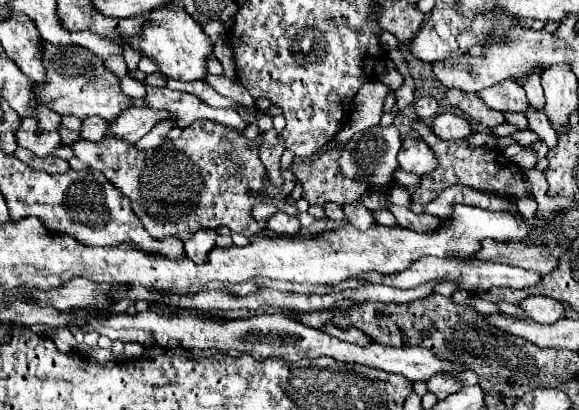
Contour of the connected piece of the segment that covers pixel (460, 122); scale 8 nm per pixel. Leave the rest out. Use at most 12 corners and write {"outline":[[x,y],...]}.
{"outline":[[441,113],[433,133],[441,139],[465,139],[469,123],[455,113]]}

